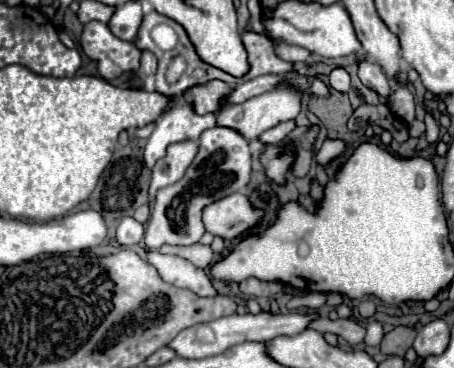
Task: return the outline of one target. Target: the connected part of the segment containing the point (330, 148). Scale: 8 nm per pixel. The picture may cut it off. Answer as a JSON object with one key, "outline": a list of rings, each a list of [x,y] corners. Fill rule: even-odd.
{"outline":[[[326,138],[324,144],[322,144],[322,148],[316,154],[316,162],[326,168],[332,160],[340,158],[344,152],[346,152],[346,142],[344,140],[340,140],[340,138],[334,138],[334,140]]]}

